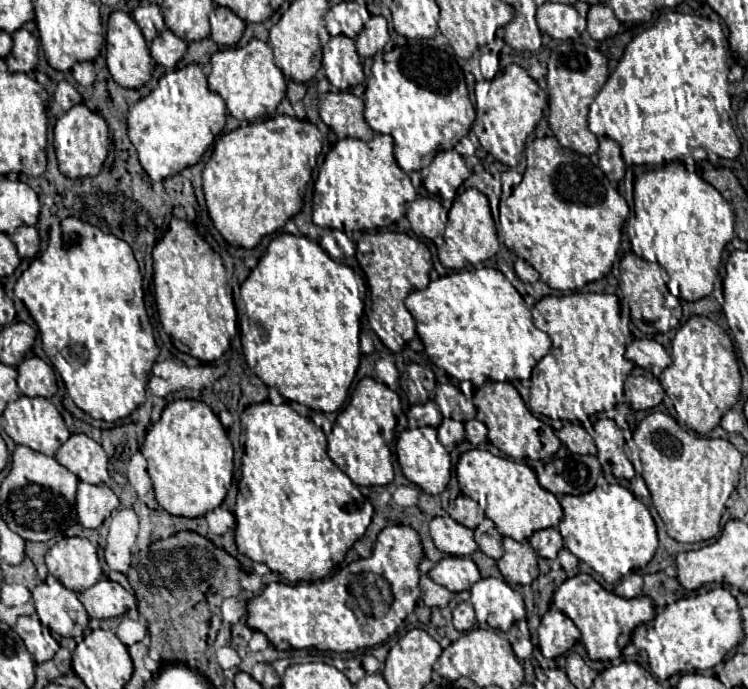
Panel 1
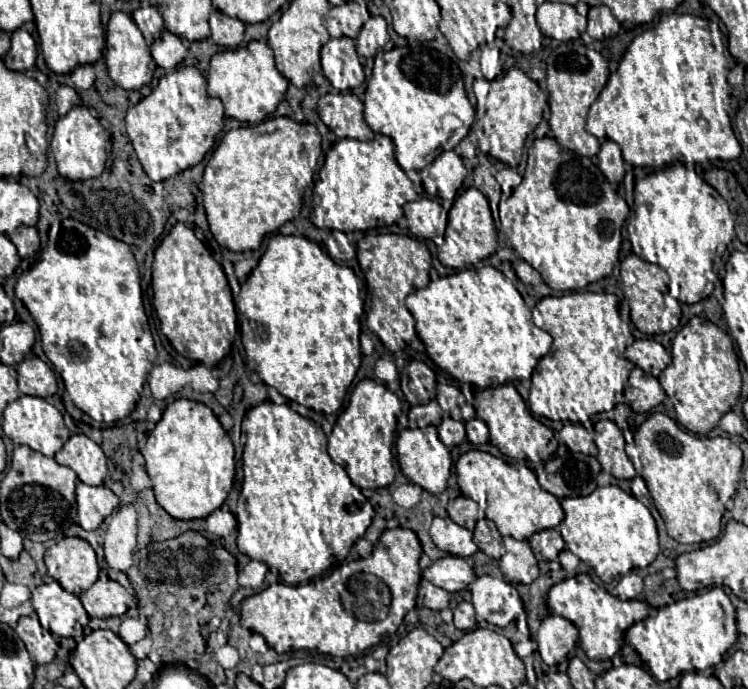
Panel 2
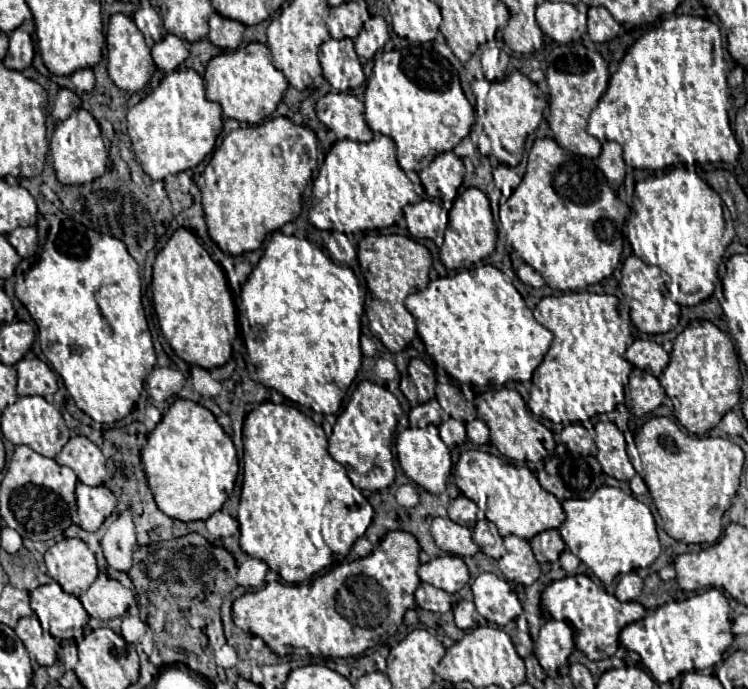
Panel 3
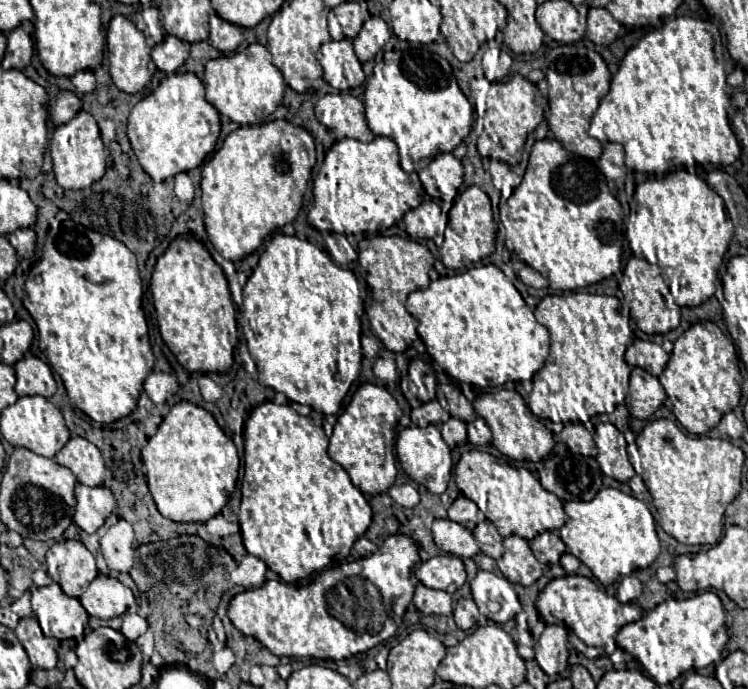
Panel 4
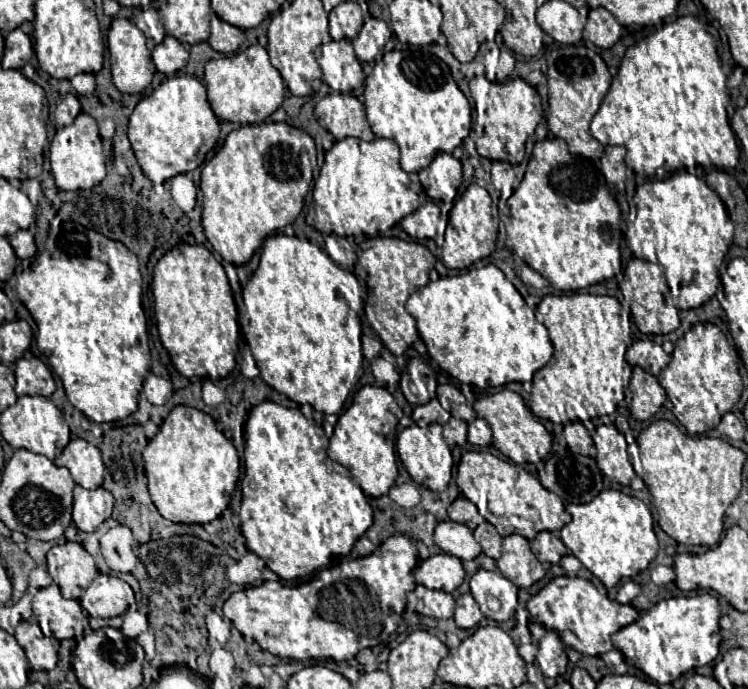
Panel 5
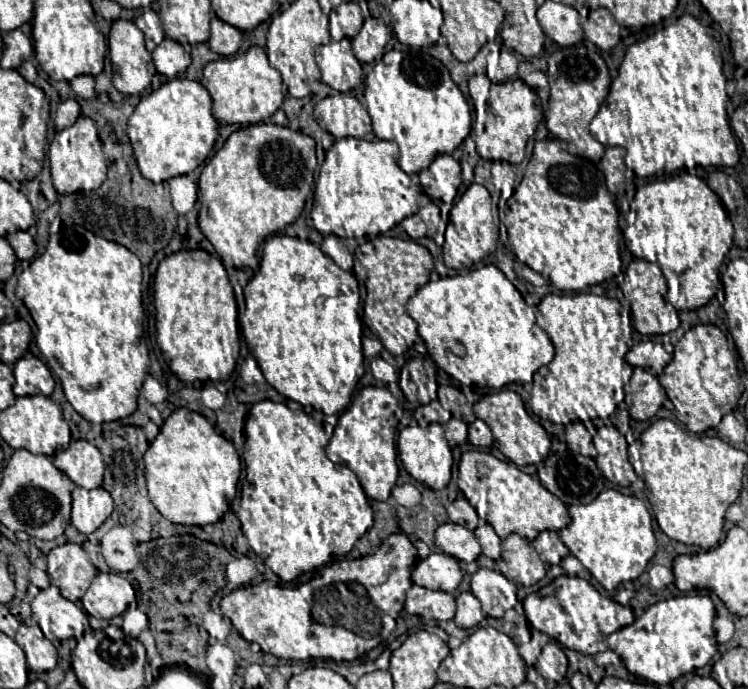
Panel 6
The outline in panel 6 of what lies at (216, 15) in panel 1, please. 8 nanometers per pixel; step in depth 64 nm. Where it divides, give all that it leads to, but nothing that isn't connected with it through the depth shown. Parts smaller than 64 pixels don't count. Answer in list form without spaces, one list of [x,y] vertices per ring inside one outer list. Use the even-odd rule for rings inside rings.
[[[216,16],[212,18],[212,34],[210,34],[210,40],[208,40],[210,50],[214,50],[216,54],[222,54],[222,56],[232,56],[232,54],[238,52],[242,40],[244,40],[242,30],[222,22]]]

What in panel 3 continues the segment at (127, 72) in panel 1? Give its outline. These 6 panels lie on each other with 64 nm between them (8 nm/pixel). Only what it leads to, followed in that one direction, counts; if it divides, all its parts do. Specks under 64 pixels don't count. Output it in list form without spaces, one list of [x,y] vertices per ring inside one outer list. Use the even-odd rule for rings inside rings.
[[[112,14],[106,32],[106,48],[108,48],[108,74],[114,80],[114,84],[126,92],[140,92],[150,82],[156,66],[142,32],[136,28],[130,16]]]

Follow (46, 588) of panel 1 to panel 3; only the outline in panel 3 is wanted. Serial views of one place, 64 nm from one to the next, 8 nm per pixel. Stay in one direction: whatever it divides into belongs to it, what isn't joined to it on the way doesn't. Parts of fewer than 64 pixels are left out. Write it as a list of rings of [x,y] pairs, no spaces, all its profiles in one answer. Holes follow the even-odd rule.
[[[58,582],[38,586],[30,594],[32,610],[36,612],[42,628],[60,640],[82,640],[90,616],[80,600],[66,594]]]

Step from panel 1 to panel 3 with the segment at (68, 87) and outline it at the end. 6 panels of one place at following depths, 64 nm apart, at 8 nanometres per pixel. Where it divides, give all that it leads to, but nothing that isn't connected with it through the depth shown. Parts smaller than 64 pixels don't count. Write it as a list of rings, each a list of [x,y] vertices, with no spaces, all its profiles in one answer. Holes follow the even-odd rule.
[[[62,88],[56,96],[56,104],[54,104],[54,112],[52,116],[56,120],[66,120],[76,108],[80,108],[80,98],[76,96],[76,92],[72,92],[70,88]]]

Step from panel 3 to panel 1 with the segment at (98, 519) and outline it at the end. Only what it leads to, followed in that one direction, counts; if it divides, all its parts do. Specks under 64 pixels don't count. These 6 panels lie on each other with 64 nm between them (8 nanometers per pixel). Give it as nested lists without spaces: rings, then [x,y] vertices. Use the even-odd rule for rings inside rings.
[[[78,484],[76,514],[84,528],[100,528],[102,522],[118,508],[118,496],[104,484]]]

